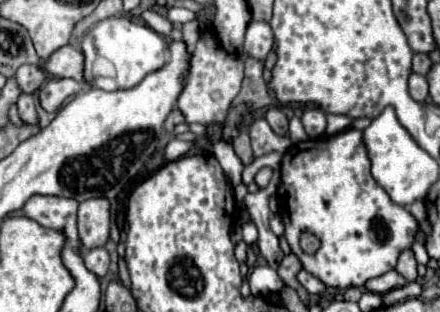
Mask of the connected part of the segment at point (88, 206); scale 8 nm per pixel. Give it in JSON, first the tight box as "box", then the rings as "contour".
{"box":[77,197,111,251],"contour":[[[105,197],[83,201],[79,205],[77,225],[79,225],[79,239],[85,251],[103,247],[109,239],[109,227],[111,227],[109,201]]]}

